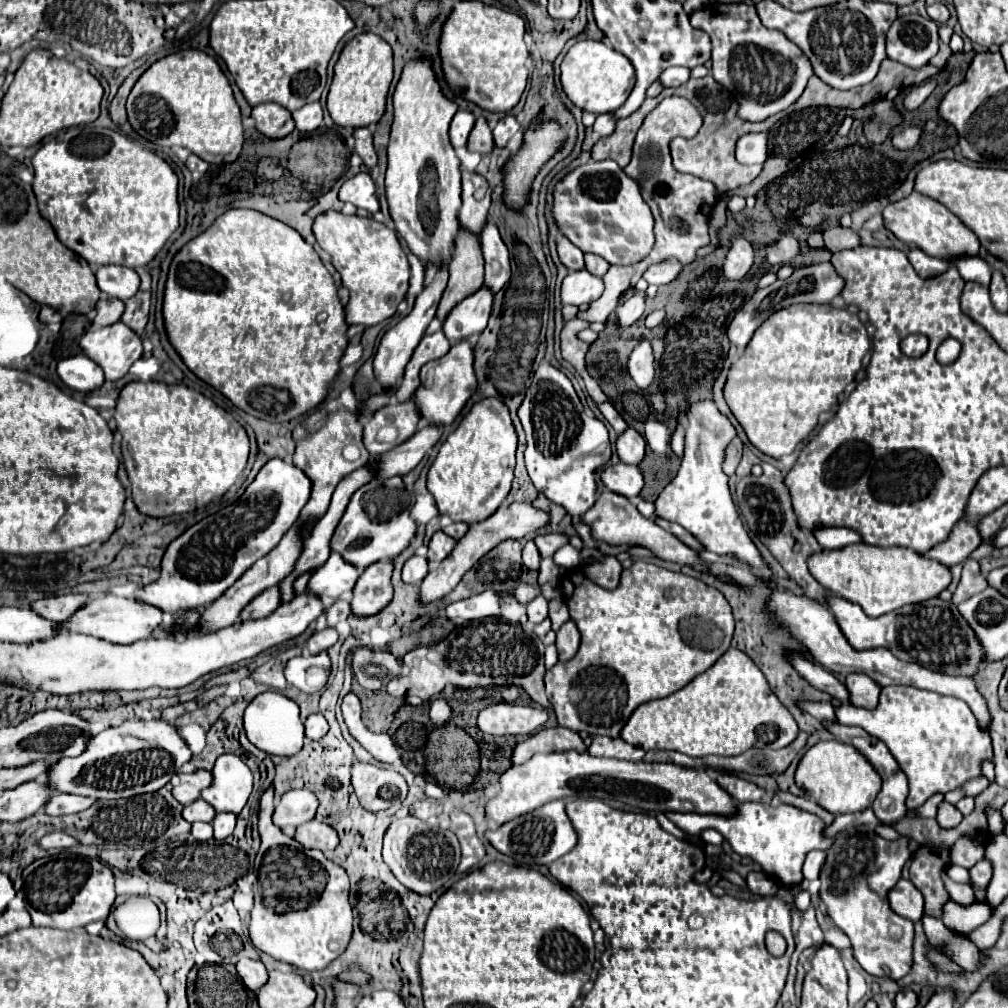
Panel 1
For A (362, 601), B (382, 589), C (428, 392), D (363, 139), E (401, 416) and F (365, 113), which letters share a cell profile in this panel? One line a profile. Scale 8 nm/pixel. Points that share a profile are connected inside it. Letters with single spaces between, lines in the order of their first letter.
A B
C
D
E
F

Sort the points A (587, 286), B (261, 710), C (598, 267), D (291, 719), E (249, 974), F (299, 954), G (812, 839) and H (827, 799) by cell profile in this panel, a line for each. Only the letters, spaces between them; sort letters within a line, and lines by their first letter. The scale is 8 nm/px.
A
B D
C
E
F
G
H

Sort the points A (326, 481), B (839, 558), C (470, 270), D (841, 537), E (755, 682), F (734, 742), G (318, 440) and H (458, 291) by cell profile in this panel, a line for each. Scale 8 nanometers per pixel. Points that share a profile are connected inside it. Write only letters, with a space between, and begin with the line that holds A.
A G
B
C H
D
E F

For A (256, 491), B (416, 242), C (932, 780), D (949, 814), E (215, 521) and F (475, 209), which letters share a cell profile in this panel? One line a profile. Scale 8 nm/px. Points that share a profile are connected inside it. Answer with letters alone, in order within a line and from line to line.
A E
B
C
D
F

